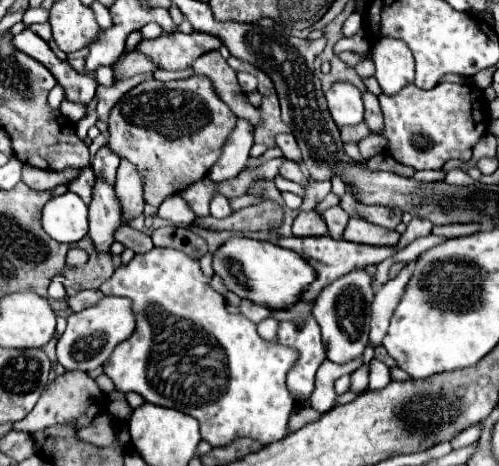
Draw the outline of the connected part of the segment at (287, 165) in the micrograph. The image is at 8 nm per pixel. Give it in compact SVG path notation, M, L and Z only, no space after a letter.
M284 158L284 164L280 168L280 176L286 178L286 180L292 180L292 182L298 182L300 186L308 186L308 178L300 172L298 164L294 164L294 162L286 160L286 158Z

